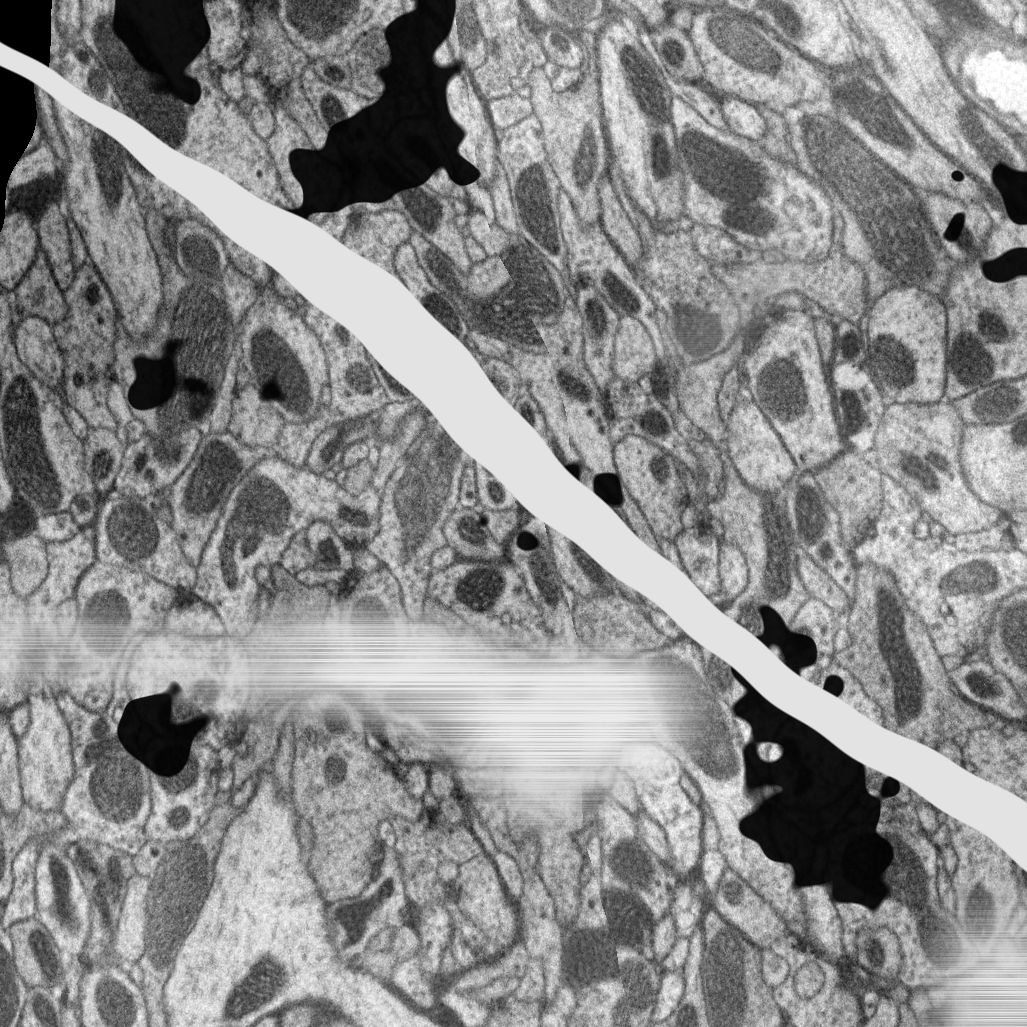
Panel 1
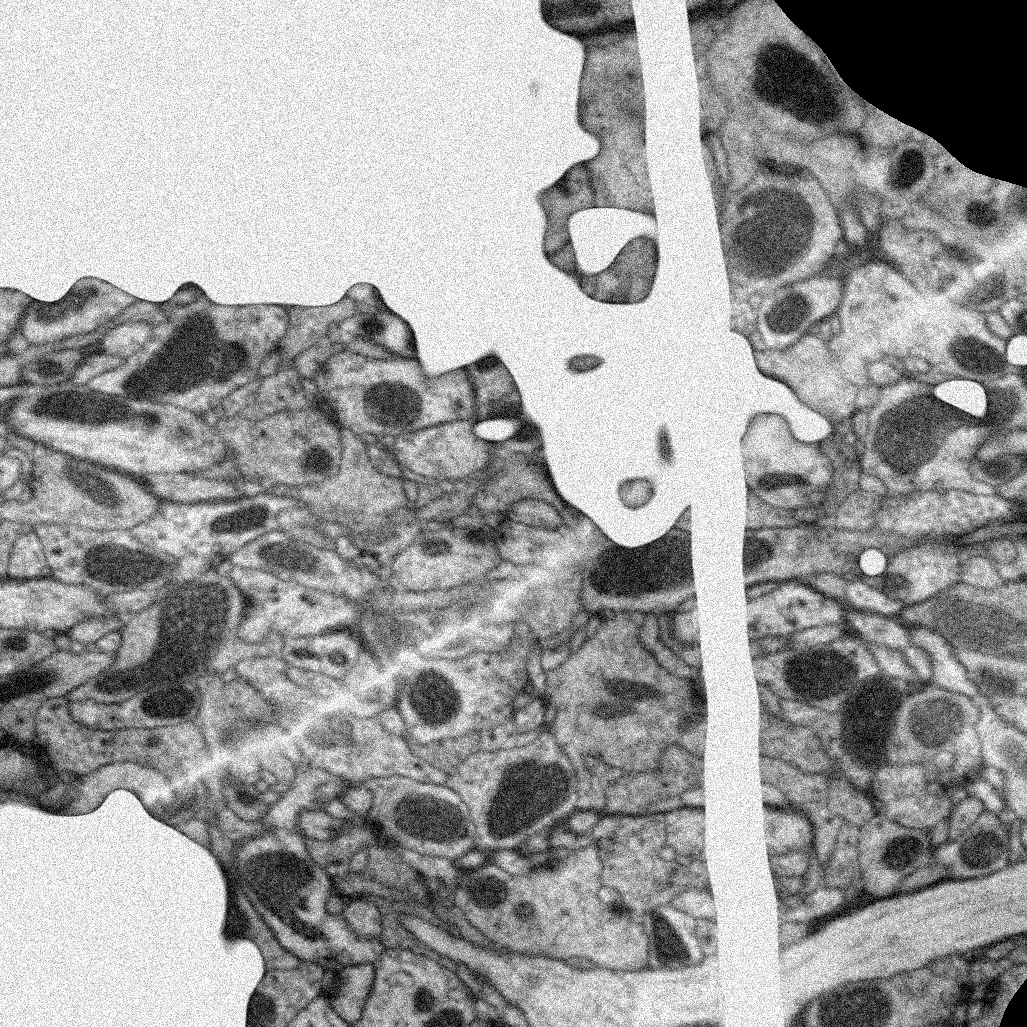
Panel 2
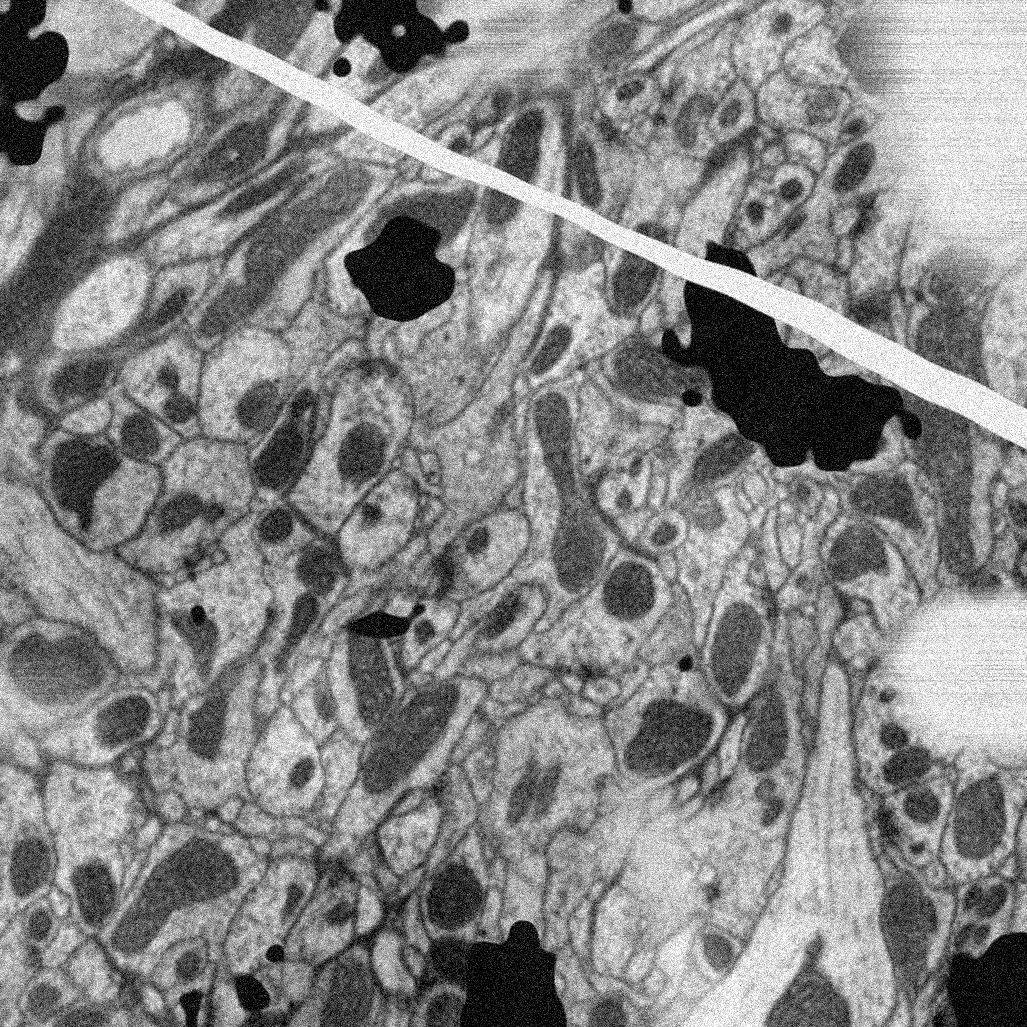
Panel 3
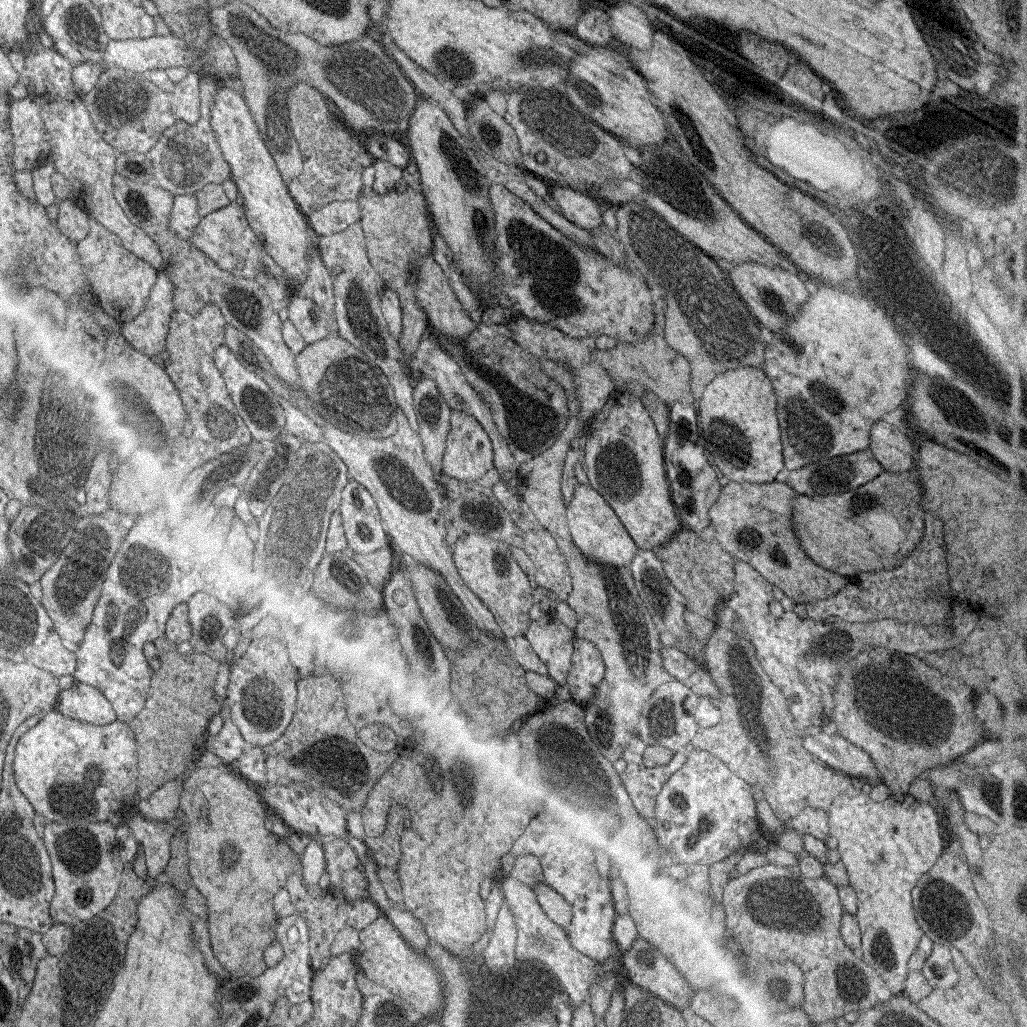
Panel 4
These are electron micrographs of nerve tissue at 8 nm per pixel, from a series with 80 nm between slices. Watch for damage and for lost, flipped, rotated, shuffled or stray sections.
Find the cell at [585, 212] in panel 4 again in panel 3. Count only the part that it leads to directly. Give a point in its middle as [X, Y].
[454, 142]

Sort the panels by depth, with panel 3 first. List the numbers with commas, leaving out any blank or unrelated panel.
3, 2, 1, 4

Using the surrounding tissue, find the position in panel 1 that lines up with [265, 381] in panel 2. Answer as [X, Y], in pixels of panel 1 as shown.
[754, 261]

